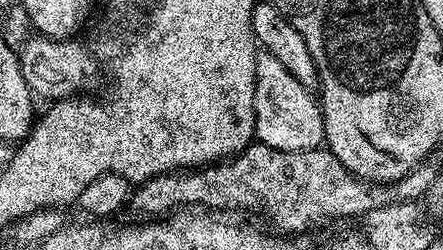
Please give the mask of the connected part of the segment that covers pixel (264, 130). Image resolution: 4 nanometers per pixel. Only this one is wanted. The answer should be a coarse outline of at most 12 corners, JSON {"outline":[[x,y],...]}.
{"outline":[[264,51],[255,135],[277,150],[324,143],[318,99]]}

